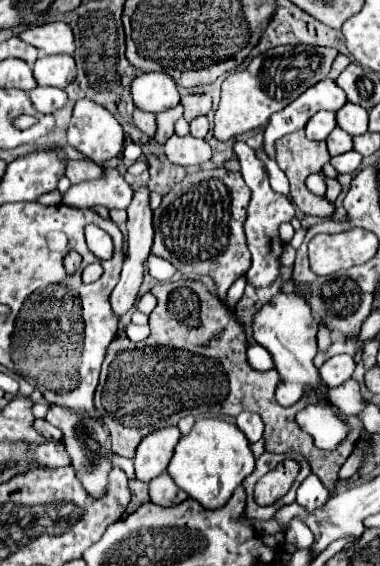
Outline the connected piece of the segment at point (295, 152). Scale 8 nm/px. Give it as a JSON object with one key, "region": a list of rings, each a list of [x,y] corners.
{"region":[[[297,131],[297,133],[289,133],[275,142],[276,158],[275,161],[280,169],[286,174],[290,184],[290,197],[293,203],[305,213],[305,215],[315,215],[315,217],[331,217],[335,213],[335,205],[325,199],[325,197],[317,197],[313,195],[307,187],[305,187],[305,179],[311,173],[317,173],[323,169],[325,163],[329,163],[329,153],[325,147],[325,141],[311,141],[305,137],[305,131]]]}

